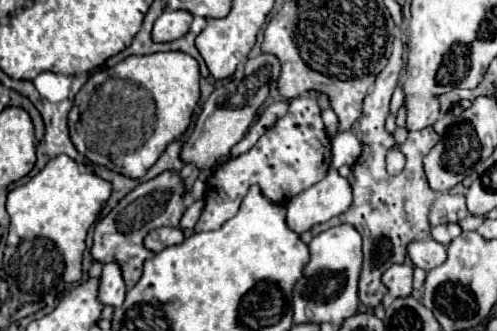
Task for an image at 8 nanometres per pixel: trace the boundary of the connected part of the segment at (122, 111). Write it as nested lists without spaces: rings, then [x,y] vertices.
[[[184,52],[128,56],[114,68],[94,72],[76,94],[68,114],[70,140],[90,162],[128,178],[142,178],[164,148],[190,126],[200,100],[198,62]]]

